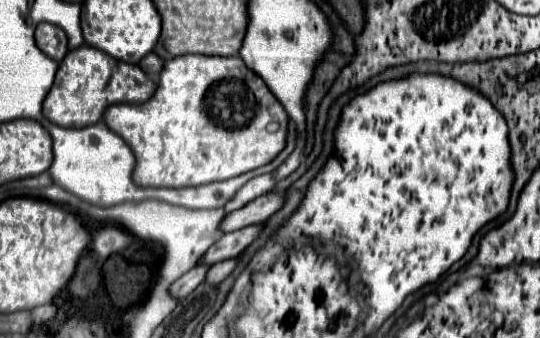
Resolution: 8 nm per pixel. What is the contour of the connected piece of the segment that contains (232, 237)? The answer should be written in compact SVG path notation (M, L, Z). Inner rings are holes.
M249 225L245 229L239 229L239 231L233 231L233 233L227 233L223 235L221 241L217 241L207 253L205 257L201 259L201 263L219 263L223 259L229 259L229 257L237 257L241 251L245 251L255 239L257 235L263 231L265 225Z

